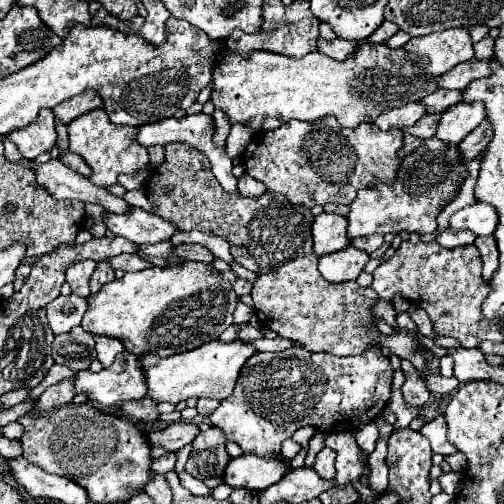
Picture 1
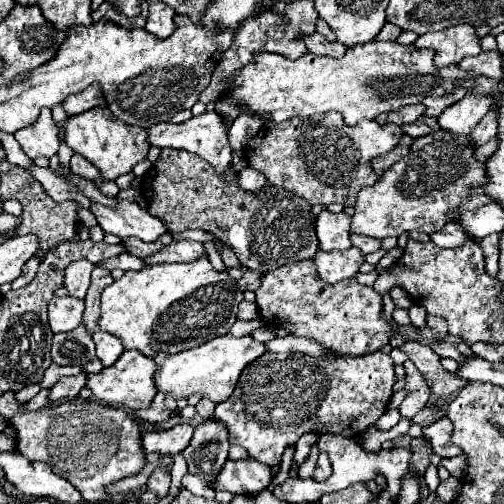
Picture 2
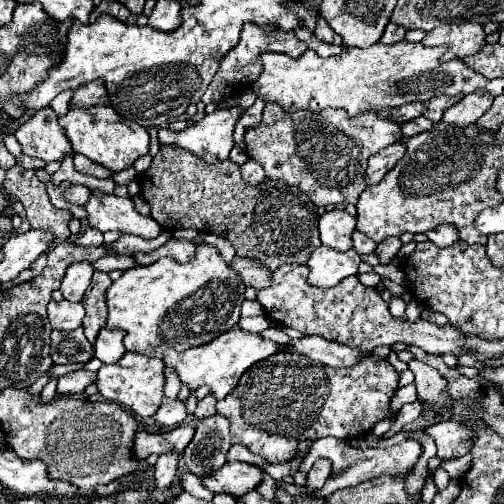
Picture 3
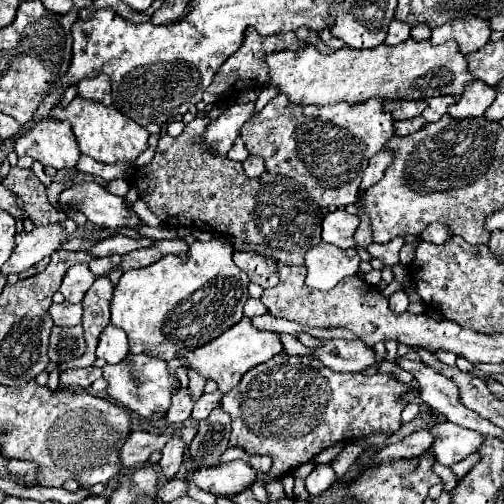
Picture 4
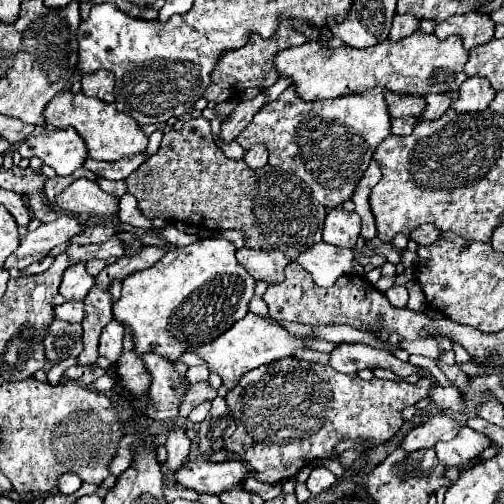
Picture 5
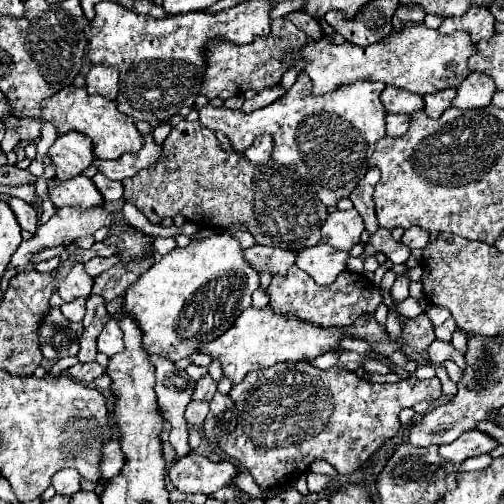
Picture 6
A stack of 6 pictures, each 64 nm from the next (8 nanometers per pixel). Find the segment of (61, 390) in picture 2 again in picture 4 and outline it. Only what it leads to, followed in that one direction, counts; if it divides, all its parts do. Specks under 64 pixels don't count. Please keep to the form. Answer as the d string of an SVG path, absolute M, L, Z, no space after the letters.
M80 368L80 370L66 370L60 374L60 388L66 390L86 390L94 380L102 378L102 368Z

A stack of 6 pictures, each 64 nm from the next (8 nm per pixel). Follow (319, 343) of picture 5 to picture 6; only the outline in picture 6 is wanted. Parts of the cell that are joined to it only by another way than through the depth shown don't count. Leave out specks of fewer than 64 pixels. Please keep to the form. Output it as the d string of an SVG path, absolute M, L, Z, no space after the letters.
M345 338L339 342L339 347L342 349L349 349L358 352L359 354L370 354L374 356L376 350L365 340Z

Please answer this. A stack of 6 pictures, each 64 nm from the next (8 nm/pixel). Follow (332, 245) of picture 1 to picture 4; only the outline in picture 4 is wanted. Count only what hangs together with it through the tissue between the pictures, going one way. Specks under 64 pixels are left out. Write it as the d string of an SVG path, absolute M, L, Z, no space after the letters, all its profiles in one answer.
M336 208L328 212L322 220L322 240L334 244L338 248L352 248L354 246L354 230L358 228L360 218L348 214L344 208Z

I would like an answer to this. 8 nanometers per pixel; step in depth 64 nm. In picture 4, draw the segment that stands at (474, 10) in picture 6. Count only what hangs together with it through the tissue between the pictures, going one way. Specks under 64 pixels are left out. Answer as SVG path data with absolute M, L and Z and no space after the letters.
M454 20L444 26L432 28L430 42L432 44L444 44L448 40L458 42L458 48L462 54L476 52L482 48L490 38L490 28L486 20Z

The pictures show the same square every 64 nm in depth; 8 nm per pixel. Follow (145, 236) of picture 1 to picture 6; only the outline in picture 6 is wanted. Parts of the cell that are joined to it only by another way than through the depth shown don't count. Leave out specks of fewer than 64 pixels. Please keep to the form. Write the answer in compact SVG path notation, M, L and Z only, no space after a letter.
M76 176L72 180L62 182L60 186L50 188L50 200L54 202L56 208L78 206L82 210L96 208L106 202L100 190L94 186L94 182L86 176Z

